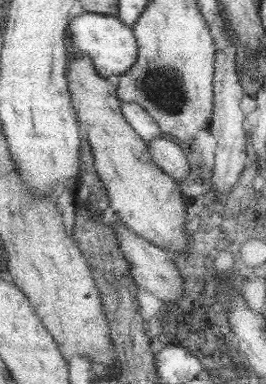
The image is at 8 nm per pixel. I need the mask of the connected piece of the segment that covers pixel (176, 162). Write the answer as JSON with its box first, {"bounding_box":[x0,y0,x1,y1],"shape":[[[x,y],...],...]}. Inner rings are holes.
{"bounding_box":[146,136,189,182],"shape":[[[161,136],[146,142],[151,160],[171,178],[179,182],[189,170],[188,160],[178,142]]]}

